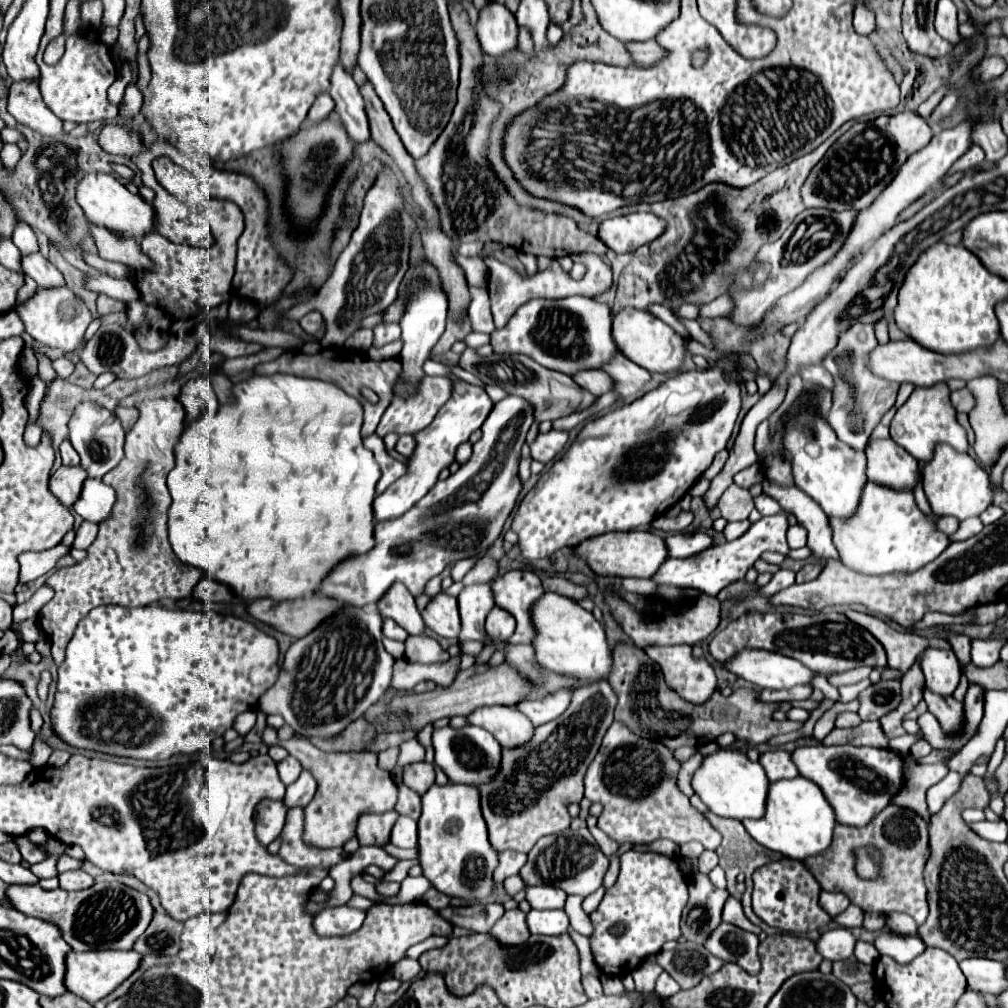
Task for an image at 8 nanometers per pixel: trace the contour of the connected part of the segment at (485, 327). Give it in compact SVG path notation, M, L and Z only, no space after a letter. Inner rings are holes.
M472 286L470 294L472 294L472 302L470 302L470 308L468 308L468 318L470 318L472 330L490 334L494 330L494 322L492 322L492 314L490 314L488 292L484 288Z

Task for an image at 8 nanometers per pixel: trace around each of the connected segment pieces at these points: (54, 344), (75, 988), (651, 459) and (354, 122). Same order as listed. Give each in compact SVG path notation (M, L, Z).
M66 286L38 290L38 294L34 298L30 298L28 302L24 302L18 308L18 314L26 326L26 332L34 340L38 340L50 348L60 348L66 354L78 354L84 348L84 332L86 332L88 324L92 322L92 314L86 308L86 304Z
M96 950L96 952L70 952L66 958L66 988L88 1000L90 1004L106 998L110 992L114 992L126 978L130 978L130 974L136 972L136 968L140 966L142 956L136 950Z
M716 364L708 370L682 372L668 378L642 398L588 422L574 444L548 472L542 472L540 480L520 502L512 522L512 530L518 534L520 554L530 562L548 558L556 550L564 546L578 546L586 538L612 530L634 530L644 526L674 506L712 464L716 452L726 448L732 434L740 412L740 388L736 380L724 378L724 374L736 376L732 364Z
M340 64L332 74L330 96L334 98L336 112L340 112L340 120L344 120L344 126L348 128L352 140L356 144L368 142L372 136L370 136L370 124L364 108L364 98L360 94L360 88L352 80L352 76L348 76L348 72L340 68Z

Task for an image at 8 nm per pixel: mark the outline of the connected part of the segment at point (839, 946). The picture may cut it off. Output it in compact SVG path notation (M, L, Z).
M832 928L832 930L826 930L820 936L820 940L816 942L818 952L826 960L830 960L830 962L850 958L854 954L854 946L856 946L856 936L848 928Z

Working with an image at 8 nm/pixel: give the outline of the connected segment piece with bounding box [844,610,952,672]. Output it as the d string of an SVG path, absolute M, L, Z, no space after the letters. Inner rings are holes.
M846 610L844 612L846 618L850 618L854 624L866 628L868 632L874 634L876 640L882 642L882 646L886 648L888 654L888 664L892 668L898 668L902 672L906 672L912 664L915 663L918 655L926 646L933 646L943 650L951 650L951 645L943 639L922 638L914 632L898 632L894 628L890 628L884 620L864 614L864 612L856 612L856 610Z

